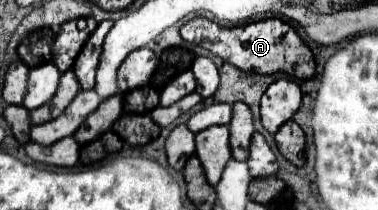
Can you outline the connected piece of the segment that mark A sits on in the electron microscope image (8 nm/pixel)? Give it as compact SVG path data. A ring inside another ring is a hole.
M196 17L188 21L182 29L182 39L208 49L210 53L222 57L226 63L238 67L240 71L248 73L288 73L298 77L300 81L312 79L316 73L316 61L312 57L312 51L302 43L302 39L296 35L294 29L288 29L288 23L282 19L264 19L248 25L238 27L220 27L214 21L208 21L204 17Z

